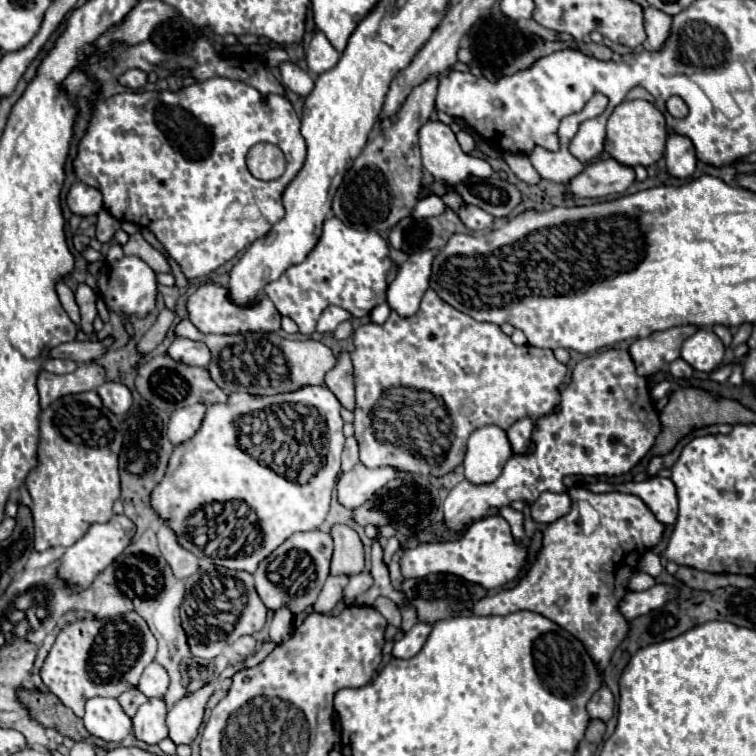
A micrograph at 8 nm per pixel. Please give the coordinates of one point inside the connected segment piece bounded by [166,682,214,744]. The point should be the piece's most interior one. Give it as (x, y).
(184, 719)

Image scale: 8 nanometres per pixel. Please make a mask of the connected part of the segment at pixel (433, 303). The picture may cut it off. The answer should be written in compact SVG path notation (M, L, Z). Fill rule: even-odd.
M432 288L426 290L422 304L418 308L418 312L410 318L400 318L396 312L390 314L390 318L384 324L362 324L356 332L354 332L354 352L352 352L352 364L354 364L354 386L356 386L356 408L354 408L354 438L358 440L360 446L360 462L368 468L376 468L376 466L392 466L396 470L398 476L406 476L406 474L420 474L420 476L428 476L428 478L442 478L448 476L450 472L454 472L456 466L462 464L464 460L464 452L466 452L466 442L468 436L488 424L494 424L502 430L508 430L516 420L520 418L530 418L532 422L540 420L544 414L552 414L552 410L556 410L556 406L560 404L560 386L566 380L566 366L560 364L554 358L552 350L546 348L534 348L534 346L516 346L510 336L506 336L502 332L500 326L490 324L490 322L476 322L474 318L468 318L468 314L452 308L450 304L446 304ZM418 392L424 394L424 398L412 398Z

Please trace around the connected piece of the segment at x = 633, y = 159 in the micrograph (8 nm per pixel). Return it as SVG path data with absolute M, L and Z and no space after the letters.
M624 100L614 108L614 112L608 118L608 128L606 128L606 142L604 150L618 160L624 166L650 166L658 162L664 154L664 144L666 144L666 120L662 112L652 104L644 100Z

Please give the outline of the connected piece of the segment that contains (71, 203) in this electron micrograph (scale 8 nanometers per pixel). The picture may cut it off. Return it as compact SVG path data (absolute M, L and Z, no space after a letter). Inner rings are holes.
M76 182L68 190L66 204L68 204L70 212L74 212L78 216L98 214L102 210L102 194L100 194L100 190L92 188L88 184Z

